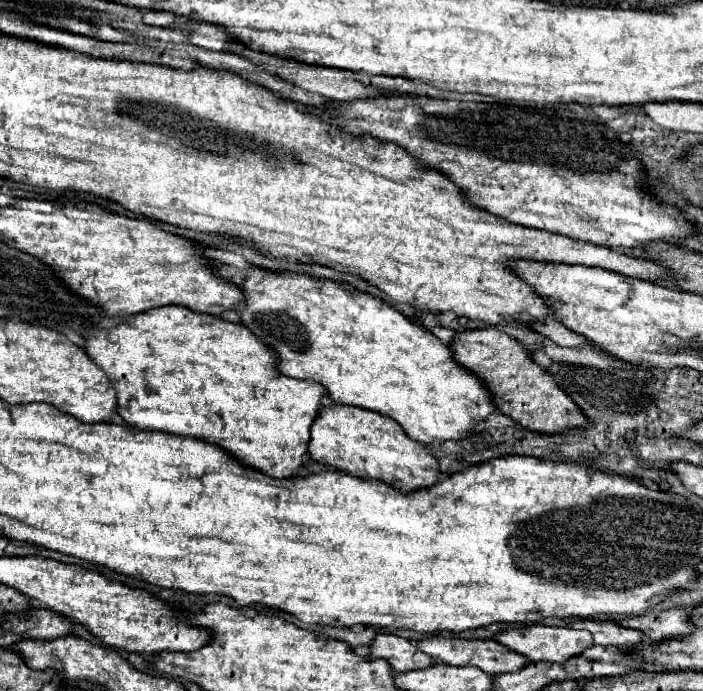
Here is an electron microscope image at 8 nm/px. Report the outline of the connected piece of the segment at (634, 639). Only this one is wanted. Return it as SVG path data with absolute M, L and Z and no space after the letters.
M571 619L569 627L573 629L587 629L593 633L597 645L621 645L621 647L635 647L643 643L643 633L637 629L627 629L611 619Z

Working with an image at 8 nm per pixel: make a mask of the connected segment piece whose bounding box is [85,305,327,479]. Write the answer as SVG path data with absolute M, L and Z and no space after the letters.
M169 305L169 307L157 307L157 309L149 309L145 313L139 315L131 315L127 323L121 323L113 329L95 329L93 337L87 339L87 347L85 351L91 355L91 359L107 373L107 377L111 379L111 385L117 391L119 397L119 407L117 413L133 427L137 429L149 429L149 431L165 431L165 433L173 433L173 435L185 435L185 437L195 437L195 439L203 439L209 443L215 443L219 447L223 447L225 451L229 451L231 455L235 455L243 465L259 469L261 473L269 475L269 477L295 477L297 471L301 469L307 453L309 453L309 435L311 435L311 425L315 421L315 417L319 415L321 407L323 407L323 399L327 397L327 389L323 389L317 381L301 381L301 379L291 379L285 377L283 373L279 373L279 353L275 353L275 349L271 349L271 345L267 345L265 341L261 341L255 333L243 329L243 325L239 323L229 323L223 321L215 315L201 315L195 313L183 305Z

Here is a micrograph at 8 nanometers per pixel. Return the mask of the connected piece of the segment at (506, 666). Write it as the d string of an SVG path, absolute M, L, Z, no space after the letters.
M427 637L417 645L423 653L435 657L439 663L447 665L475 665L489 675L511 673L523 669L527 657L509 651L505 645L499 645L495 639L445 639L445 637Z

